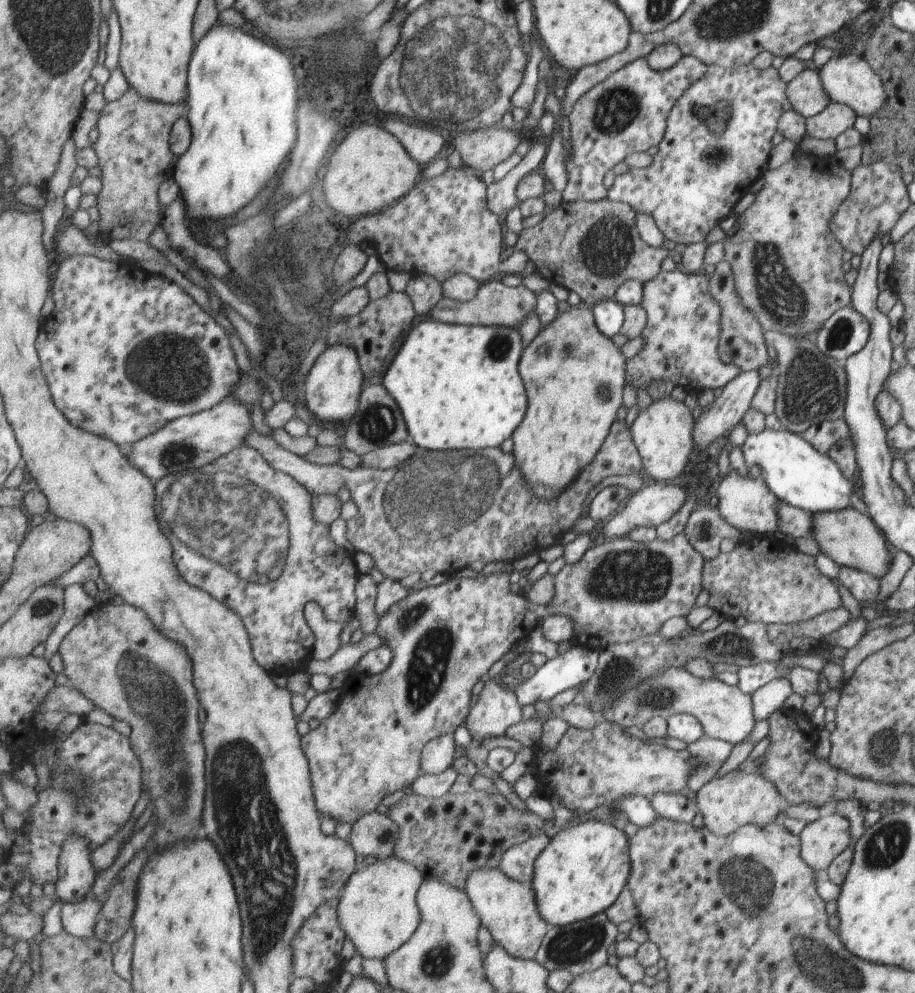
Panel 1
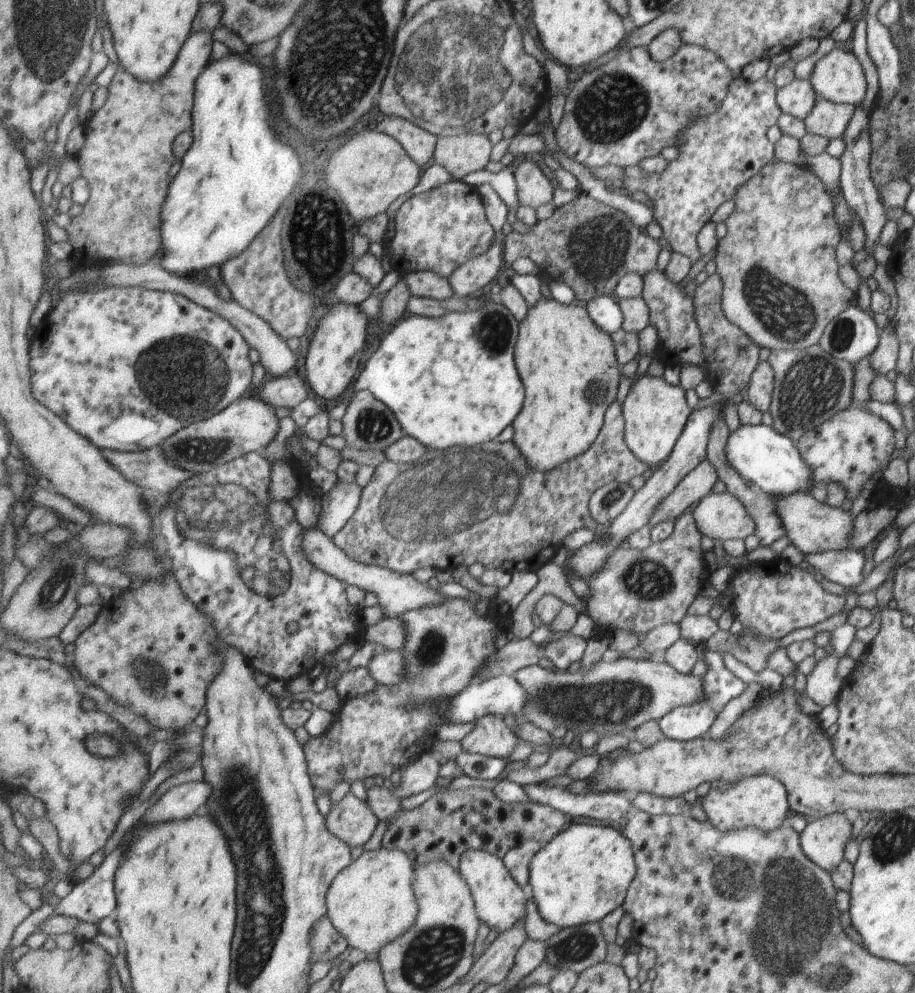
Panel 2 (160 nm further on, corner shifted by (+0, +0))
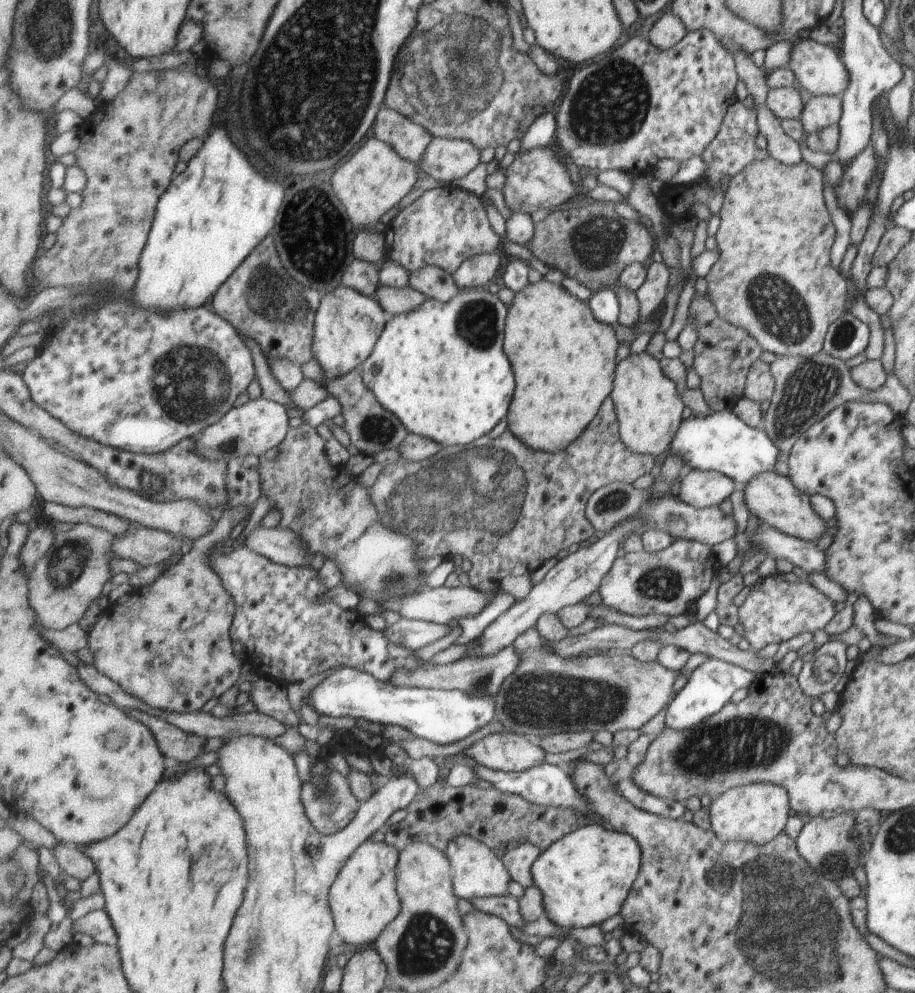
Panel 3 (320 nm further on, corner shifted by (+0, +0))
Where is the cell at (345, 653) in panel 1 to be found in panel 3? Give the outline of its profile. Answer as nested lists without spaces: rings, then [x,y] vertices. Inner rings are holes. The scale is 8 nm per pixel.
[[[402,617],[397,623],[387,626],[385,634],[395,644],[405,648],[419,650],[431,642],[445,638],[451,632],[450,625],[432,623],[431,621],[409,620]]]

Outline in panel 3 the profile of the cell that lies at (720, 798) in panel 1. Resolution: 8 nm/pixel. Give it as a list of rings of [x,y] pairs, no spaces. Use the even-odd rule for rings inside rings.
[[[751,783],[740,787],[730,788],[722,792],[707,807],[710,830],[719,840],[731,843],[733,841],[747,841],[751,844],[763,846],[773,840],[785,826],[789,816],[787,806],[787,792],[783,787],[771,783]]]

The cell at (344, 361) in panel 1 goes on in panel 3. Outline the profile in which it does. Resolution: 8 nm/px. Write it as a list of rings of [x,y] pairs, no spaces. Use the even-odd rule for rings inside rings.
[[[342,284],[339,288],[325,292],[314,328],[315,360],[321,365],[325,380],[346,375],[361,367],[373,352],[388,319],[393,317],[377,299],[365,296],[354,288]]]

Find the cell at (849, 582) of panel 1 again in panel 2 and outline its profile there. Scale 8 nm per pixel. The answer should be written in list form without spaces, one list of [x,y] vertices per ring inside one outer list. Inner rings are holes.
[[[850,547],[805,554],[804,561],[823,579],[844,588],[853,588],[865,579],[862,574],[864,557],[859,550],[851,550]]]

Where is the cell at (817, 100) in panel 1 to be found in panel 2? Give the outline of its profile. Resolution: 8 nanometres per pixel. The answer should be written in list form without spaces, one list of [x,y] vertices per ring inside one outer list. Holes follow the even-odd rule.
[[[793,80],[784,87],[777,87],[777,103],[783,114],[803,121],[815,106],[815,92],[809,80]]]

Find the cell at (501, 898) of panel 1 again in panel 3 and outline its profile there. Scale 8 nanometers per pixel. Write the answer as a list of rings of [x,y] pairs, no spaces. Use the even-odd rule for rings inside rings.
[[[457,835],[450,840],[445,853],[450,857],[453,865],[454,889],[458,898],[469,900],[470,898],[481,898],[481,896],[507,894],[512,876],[502,857],[488,844],[471,835]]]

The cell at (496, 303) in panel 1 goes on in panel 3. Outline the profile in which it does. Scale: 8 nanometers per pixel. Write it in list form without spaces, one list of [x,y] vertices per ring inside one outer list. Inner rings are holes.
[[[381,284],[375,295],[379,304],[391,315],[411,312],[428,299],[410,284],[403,288]]]

